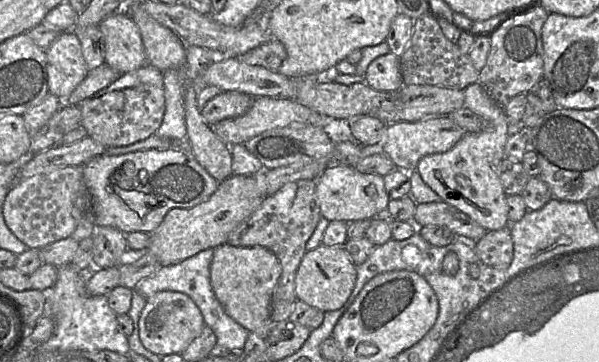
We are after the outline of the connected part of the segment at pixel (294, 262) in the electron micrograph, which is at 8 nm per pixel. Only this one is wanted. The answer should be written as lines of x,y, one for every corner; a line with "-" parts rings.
299,180
287,183
280,190
268,195
262,204
244,219
228,236
227,244
236,247
264,247
278,258
282,273
271,299
271,319
282,322
289,319
297,301
295,278
305,255
306,243
320,221
320,207
316,197
316,180

